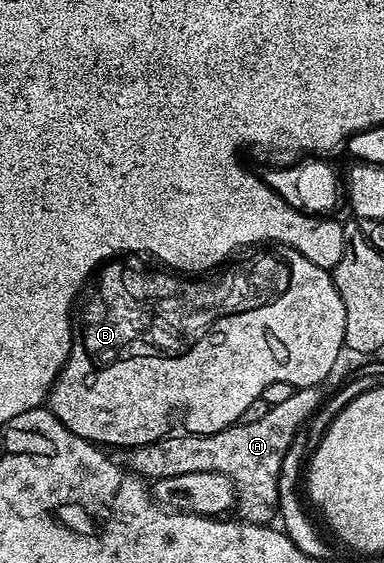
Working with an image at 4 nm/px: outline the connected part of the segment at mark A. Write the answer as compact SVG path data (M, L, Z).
M320 388L294 389L291 399L283 403L275 403L269 406L267 415L255 423L243 423L229 425L218 433L199 433L196 435L170 435L159 439L150 445L138 445L130 448L127 465L132 472L142 479L156 479L158 477L170 477L171 475L183 475L195 471L217 471L228 473L233 486L237 488L237 504L235 506L240 520L250 521L252 525L269 525L278 516L279 487L277 480L281 474L281 464L287 454L294 448L293 436L301 424L308 422L316 414L323 404L323 393Z

